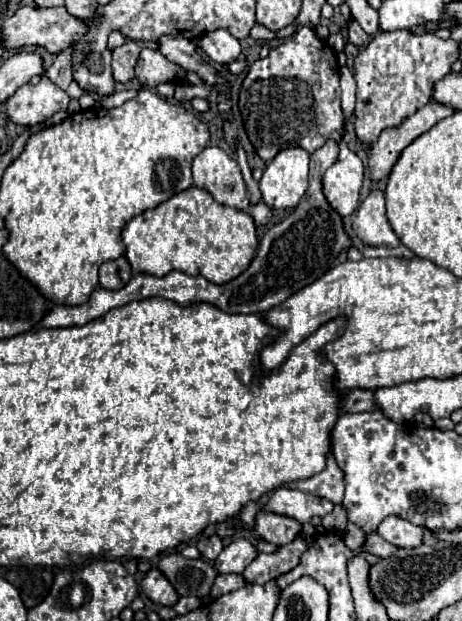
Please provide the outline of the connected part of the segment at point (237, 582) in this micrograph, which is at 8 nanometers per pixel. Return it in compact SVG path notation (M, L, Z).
M218 575L216 581L214 581L214 587L212 587L210 597L212 599L218 599L222 593L230 593L234 589L240 589L242 585L244 585L242 575Z

